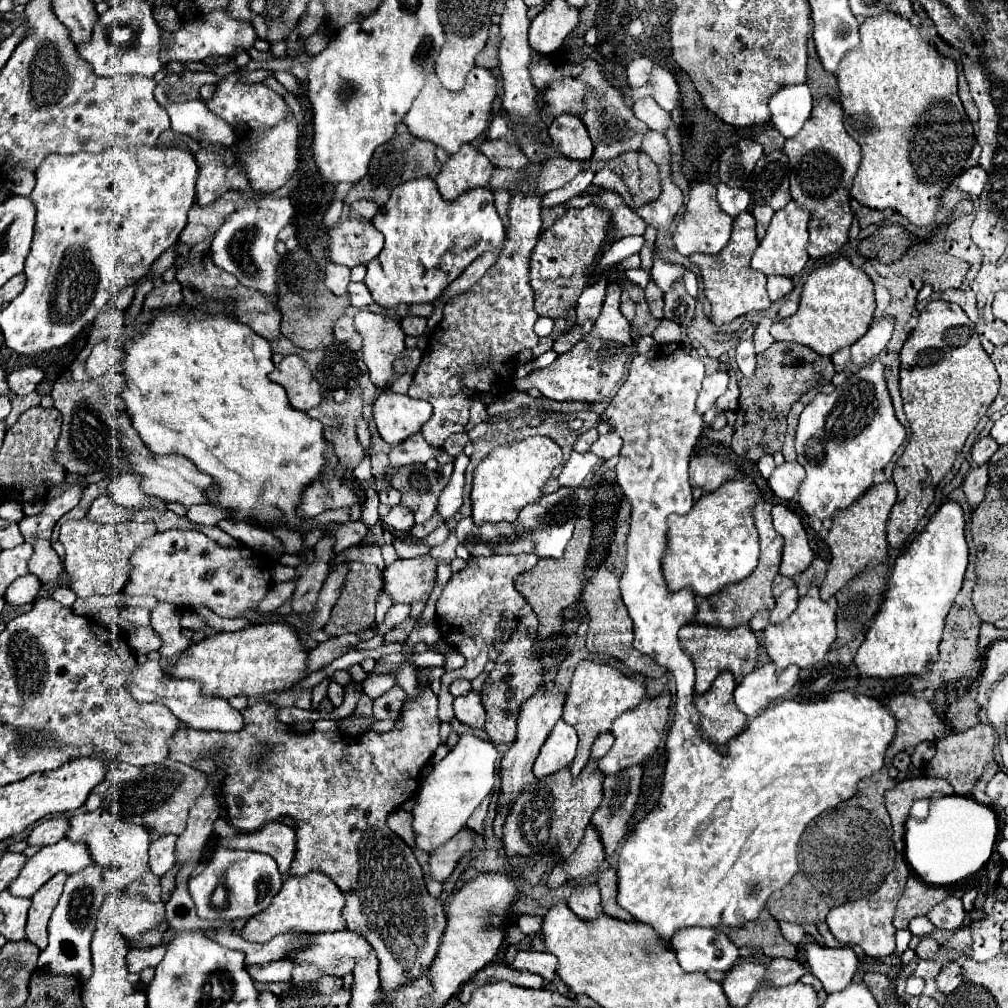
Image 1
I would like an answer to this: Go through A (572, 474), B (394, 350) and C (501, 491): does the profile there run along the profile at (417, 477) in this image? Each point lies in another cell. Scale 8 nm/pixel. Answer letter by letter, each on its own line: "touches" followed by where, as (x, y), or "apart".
A: apart
B: apart
C: apart

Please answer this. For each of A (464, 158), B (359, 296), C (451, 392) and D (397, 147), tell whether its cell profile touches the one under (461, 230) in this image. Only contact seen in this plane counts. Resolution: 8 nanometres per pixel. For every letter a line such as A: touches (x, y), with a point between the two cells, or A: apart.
A: touches (459, 196)
B: touches (369, 290)
C: touches (505, 230)
D: touches (401, 184)

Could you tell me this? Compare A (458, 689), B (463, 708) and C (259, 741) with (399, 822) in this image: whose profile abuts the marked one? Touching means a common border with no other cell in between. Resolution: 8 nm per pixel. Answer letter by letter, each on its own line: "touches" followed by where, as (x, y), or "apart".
A: apart
B: apart
C: touches (393, 832)

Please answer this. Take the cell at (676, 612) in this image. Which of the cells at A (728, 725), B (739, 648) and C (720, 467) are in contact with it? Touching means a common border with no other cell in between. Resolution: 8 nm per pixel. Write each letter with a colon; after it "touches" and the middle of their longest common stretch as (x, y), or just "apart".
A: touches (700, 729)
B: touches (688, 655)
C: touches (688, 471)

